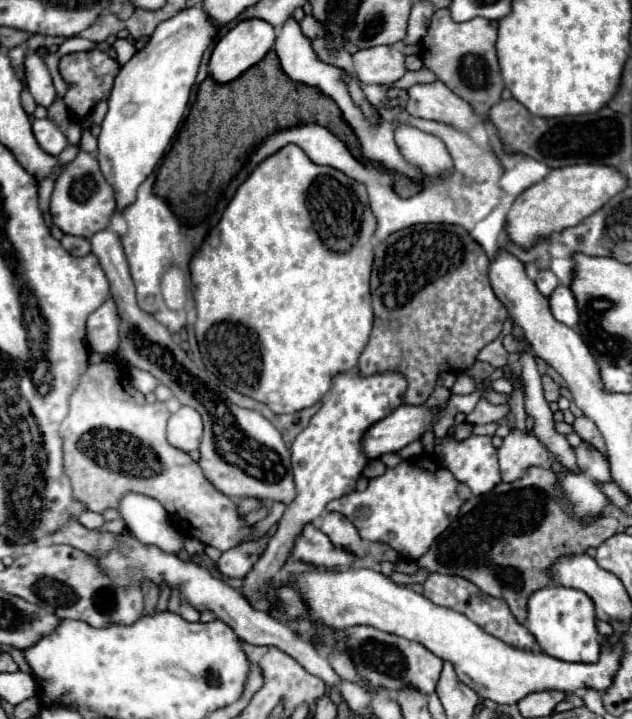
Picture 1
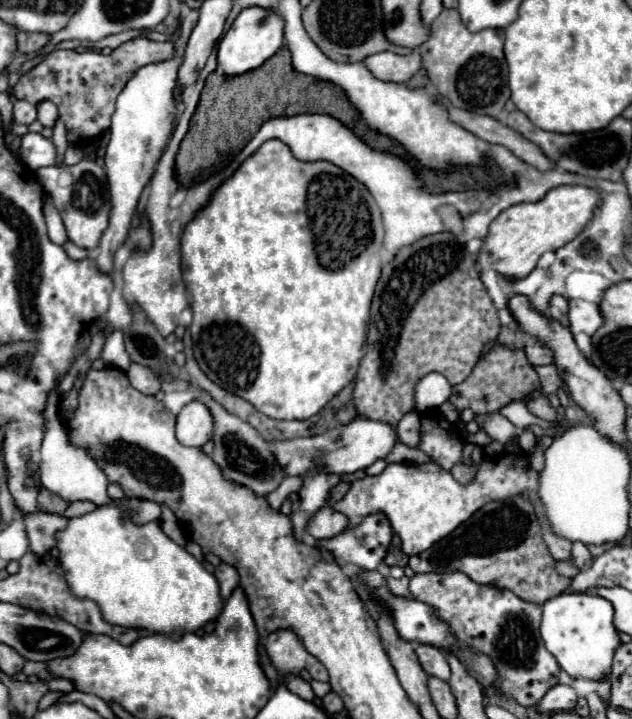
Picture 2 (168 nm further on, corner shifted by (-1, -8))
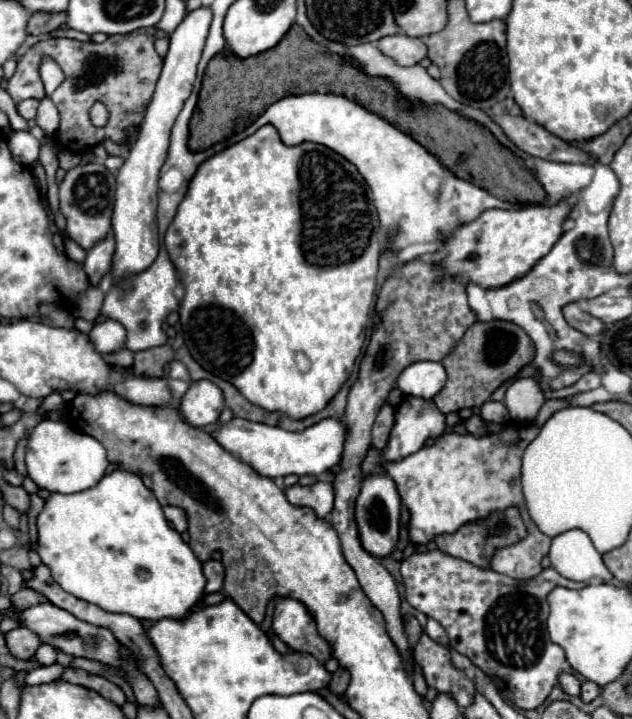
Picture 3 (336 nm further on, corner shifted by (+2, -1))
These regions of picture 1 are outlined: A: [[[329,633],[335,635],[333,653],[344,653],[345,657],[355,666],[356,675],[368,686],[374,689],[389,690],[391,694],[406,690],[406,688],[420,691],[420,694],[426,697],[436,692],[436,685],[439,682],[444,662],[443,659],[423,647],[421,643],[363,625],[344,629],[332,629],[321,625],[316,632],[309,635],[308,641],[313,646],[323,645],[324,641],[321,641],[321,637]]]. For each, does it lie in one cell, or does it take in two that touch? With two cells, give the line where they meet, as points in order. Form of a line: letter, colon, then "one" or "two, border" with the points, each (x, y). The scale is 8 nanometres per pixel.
A: one

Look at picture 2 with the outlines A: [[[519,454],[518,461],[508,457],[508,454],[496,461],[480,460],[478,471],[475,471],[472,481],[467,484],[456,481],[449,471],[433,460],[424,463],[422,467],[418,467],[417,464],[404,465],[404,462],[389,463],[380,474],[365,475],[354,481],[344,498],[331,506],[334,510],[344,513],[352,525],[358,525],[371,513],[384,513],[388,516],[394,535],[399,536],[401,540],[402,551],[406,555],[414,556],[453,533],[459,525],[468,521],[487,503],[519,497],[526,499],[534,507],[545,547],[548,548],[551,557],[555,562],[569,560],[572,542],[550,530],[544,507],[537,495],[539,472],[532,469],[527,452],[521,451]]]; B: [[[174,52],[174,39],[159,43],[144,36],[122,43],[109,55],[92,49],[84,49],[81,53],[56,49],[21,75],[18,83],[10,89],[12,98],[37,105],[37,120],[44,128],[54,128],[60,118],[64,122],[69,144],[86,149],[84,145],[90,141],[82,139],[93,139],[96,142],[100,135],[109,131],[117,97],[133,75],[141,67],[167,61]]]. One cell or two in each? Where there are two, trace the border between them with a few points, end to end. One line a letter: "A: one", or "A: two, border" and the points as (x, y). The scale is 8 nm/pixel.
A: one
B: two, border (36, 104), (44, 99), (51, 100), (57, 108), (59, 117)

